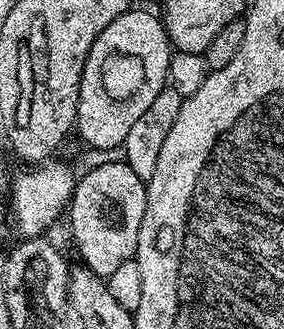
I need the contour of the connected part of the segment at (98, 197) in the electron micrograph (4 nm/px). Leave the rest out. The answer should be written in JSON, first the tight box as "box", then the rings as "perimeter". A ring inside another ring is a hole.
{"box":[68,161,146,279],"perimeter":[[[109,161],[85,170],[87,173],[77,178],[74,194],[70,196],[68,214],[70,213],[70,233],[74,236],[74,245],[82,256],[81,264],[91,269],[97,277],[109,279],[112,271],[120,263],[131,260],[138,251],[140,223],[146,210],[146,182],[139,179],[136,171],[128,167],[125,161]]]}

